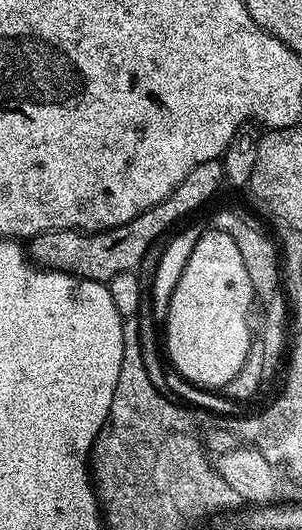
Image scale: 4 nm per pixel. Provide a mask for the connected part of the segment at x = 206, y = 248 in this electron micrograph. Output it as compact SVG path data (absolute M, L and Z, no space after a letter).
M215 228L209 231L209 234L201 233L194 244L185 271L174 289L168 315L162 327L164 338L168 341L168 358L173 362L171 365L174 370L198 387L223 388L239 376L243 362L248 357L251 344L249 328L244 323L244 310L253 306L254 301L249 297L250 276L246 276L246 264L242 264L238 244L234 244L234 240L230 240L226 232Z

